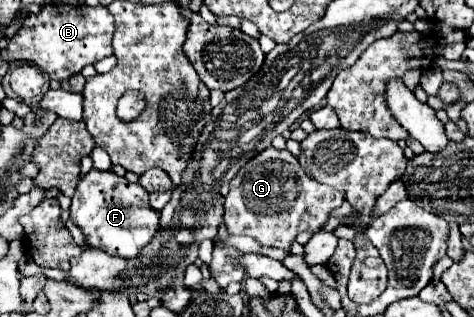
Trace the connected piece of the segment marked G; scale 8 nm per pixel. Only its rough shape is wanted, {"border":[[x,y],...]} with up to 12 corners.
{"border":[[268,147],[230,179],[224,223],[290,249],[344,203]]}

